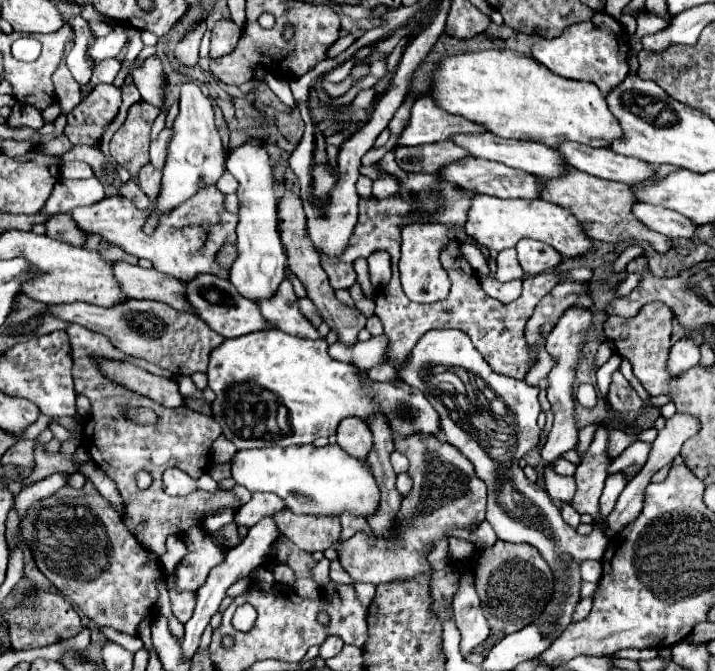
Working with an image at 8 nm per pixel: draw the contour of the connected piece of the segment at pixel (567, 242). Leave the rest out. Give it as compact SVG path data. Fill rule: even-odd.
M476 195L472 199L472 207L468 213L466 233L486 249L494 249L494 251L516 247L516 243L524 237L548 243L562 257L568 259L584 257L594 247L592 239L584 233L582 223L568 209L548 203L544 199L526 201L526 199L498 199L488 195Z

